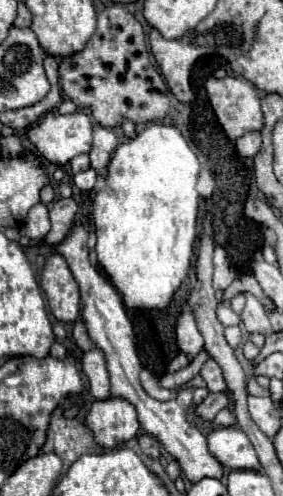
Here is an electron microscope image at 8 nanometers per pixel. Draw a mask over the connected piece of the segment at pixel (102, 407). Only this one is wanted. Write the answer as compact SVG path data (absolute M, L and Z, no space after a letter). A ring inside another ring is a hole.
M123 398L93 402L85 424L89 426L95 442L103 448L123 446L127 440L139 434L137 412Z

